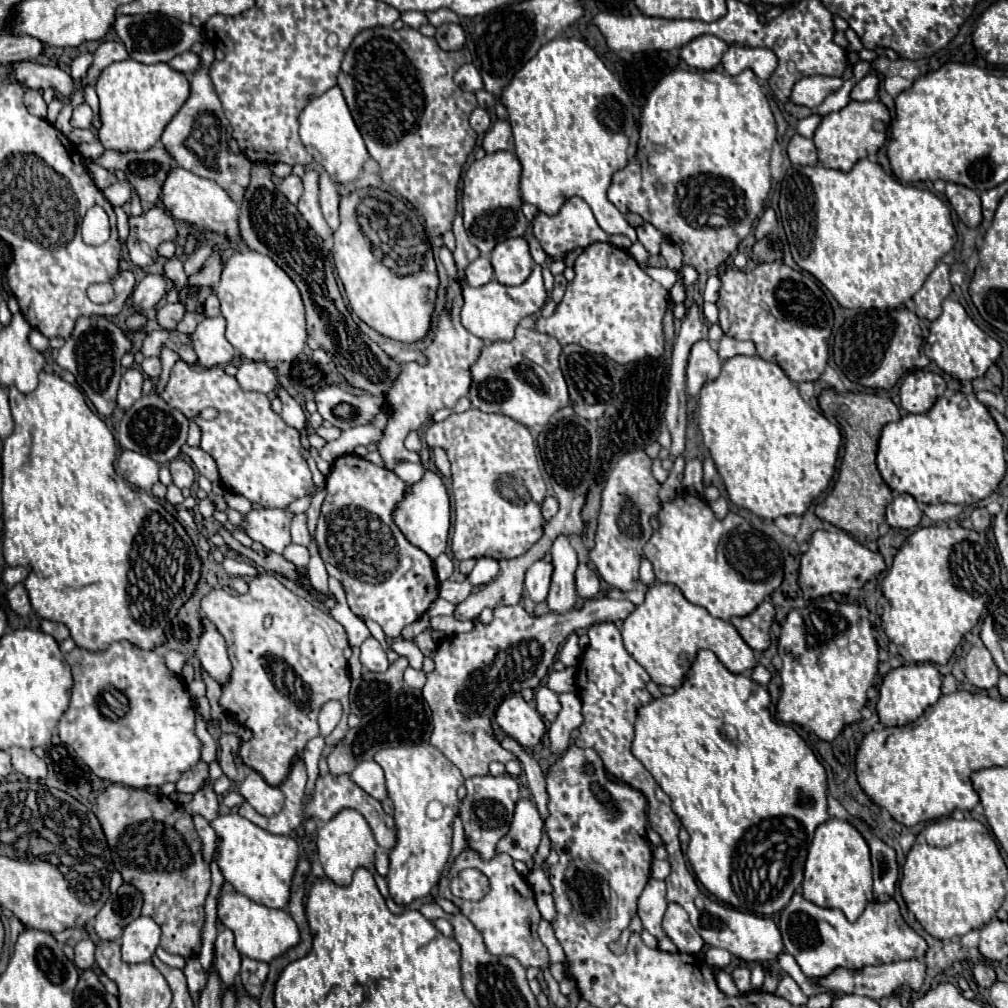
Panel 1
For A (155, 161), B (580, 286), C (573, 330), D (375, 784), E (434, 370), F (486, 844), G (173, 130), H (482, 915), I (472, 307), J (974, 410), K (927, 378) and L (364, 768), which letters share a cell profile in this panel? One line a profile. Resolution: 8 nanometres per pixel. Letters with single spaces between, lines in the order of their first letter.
A
B C
D L
E
F
G
H
I
J
K

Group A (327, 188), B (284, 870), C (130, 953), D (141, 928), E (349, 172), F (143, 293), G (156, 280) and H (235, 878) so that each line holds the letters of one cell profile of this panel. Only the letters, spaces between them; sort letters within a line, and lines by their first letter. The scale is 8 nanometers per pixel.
A
B H
C D
E
F G

